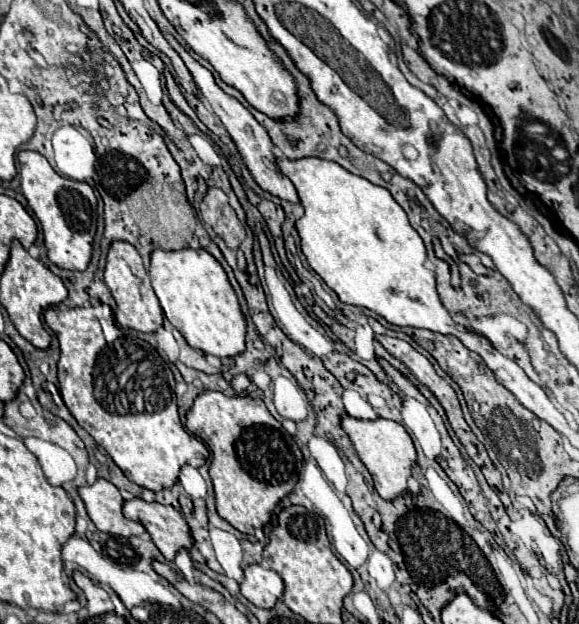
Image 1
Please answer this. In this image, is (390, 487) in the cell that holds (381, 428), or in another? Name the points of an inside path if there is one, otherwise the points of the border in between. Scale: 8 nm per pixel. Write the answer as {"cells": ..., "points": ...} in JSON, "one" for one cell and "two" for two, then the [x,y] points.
{"cells":"one","points":[[388,458]]}

